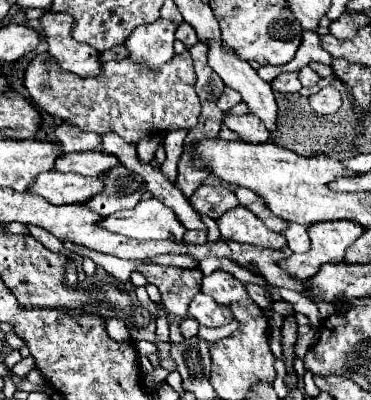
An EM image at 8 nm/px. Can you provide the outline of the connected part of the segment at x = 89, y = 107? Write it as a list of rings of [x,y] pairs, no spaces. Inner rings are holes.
[[[188,50],[176,54],[158,70],[140,68],[140,64],[136,66],[126,58],[122,62],[104,64],[104,72],[92,78],[64,72],[58,68],[58,64],[54,64],[52,58],[46,56],[44,64],[40,56],[36,56],[26,68],[24,76],[24,86],[42,110],[100,136],[114,130],[130,144],[136,144],[154,132],[194,128],[200,116],[200,100],[196,96],[194,84],[194,62]]]

